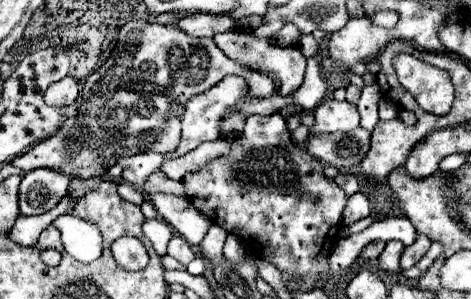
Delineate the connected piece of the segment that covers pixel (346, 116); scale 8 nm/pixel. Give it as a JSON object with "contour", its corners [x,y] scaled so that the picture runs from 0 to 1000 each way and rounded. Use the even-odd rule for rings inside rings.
{"contour":[[[688,334],[679,355],[667,368],[667,421],[658,428],[658,455],[679,455],[679,448],[705,448],[705,441],[743,441],[760,428],[764,388],[756,355],[718,334]]]}

